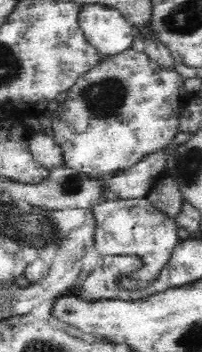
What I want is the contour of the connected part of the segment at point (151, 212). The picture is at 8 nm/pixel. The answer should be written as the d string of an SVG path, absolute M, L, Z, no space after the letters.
M147 196L103 201L95 206L94 213L96 252L109 256L138 256L142 264L148 264L148 282L160 276L161 268L181 241L176 219L154 206Z

